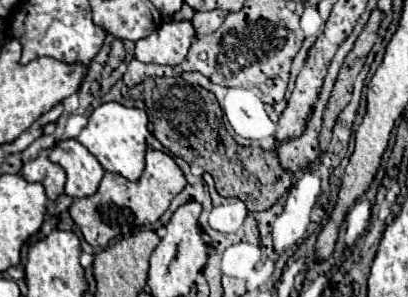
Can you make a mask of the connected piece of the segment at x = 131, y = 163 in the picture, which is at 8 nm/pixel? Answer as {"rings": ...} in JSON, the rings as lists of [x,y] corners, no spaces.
{"rings":[[[103,103],[91,113],[87,127],[75,139],[97,157],[105,171],[119,173],[129,181],[137,181],[145,169],[147,135],[147,113],[143,109],[123,107],[119,103]]]}

